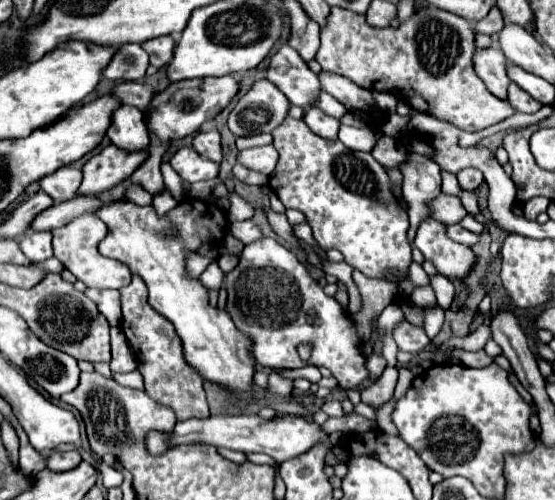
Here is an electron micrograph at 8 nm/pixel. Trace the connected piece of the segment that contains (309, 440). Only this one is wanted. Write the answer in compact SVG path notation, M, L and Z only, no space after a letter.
M240 414L240 416L208 416L208 418L188 418L188 420L178 420L172 432L150 432L144 438L146 452L150 456L160 456L166 450L174 446L190 446L190 444L212 444L212 446L222 446L238 452L264 452L272 456L276 462L290 460L306 450L310 450L316 442L326 440L328 434L324 434L316 422L308 422L302 416L274 416L272 420L264 420L256 414Z

